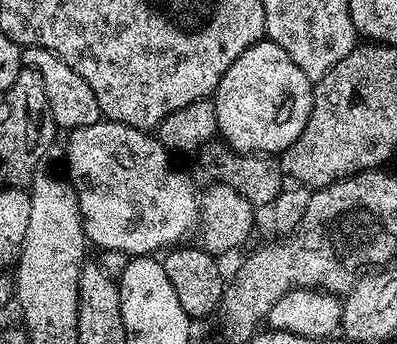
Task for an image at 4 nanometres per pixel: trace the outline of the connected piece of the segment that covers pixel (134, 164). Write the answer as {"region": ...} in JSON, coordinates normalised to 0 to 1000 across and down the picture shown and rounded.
{"region":[[[257,343],[239,366],[181,375],[171,395],[161,497],[194,558],[214,692],[227,712],[247,709],[254,727],[310,727],[327,750],[370,744],[393,735],[393,721],[416,727],[463,701],[456,695],[491,663],[501,640],[501,547],[496,558],[484,517],[426,468],[431,448],[395,410],[393,392]]]}

